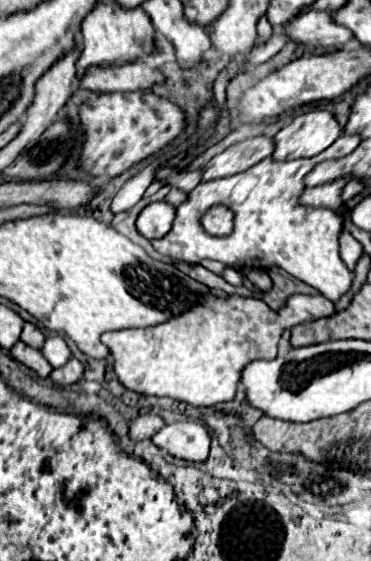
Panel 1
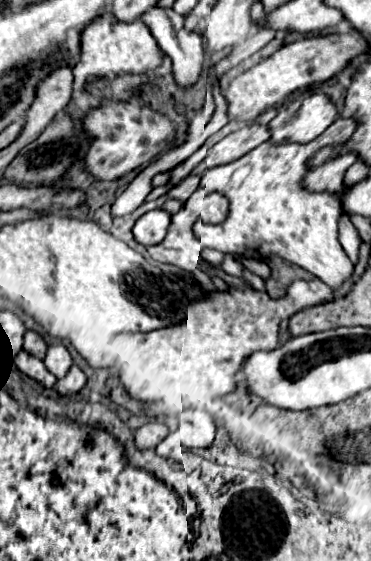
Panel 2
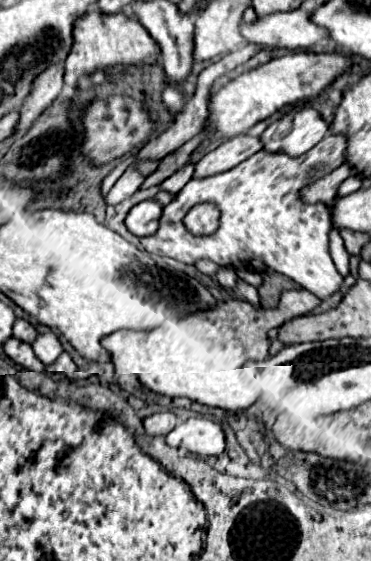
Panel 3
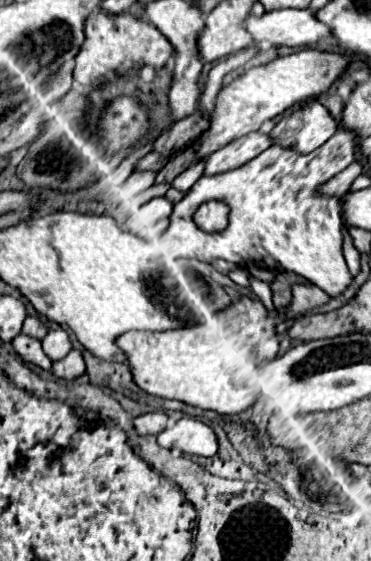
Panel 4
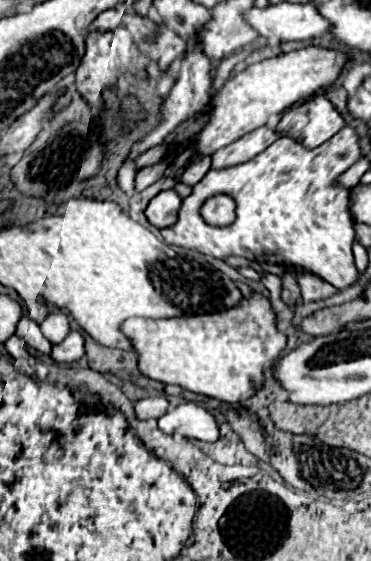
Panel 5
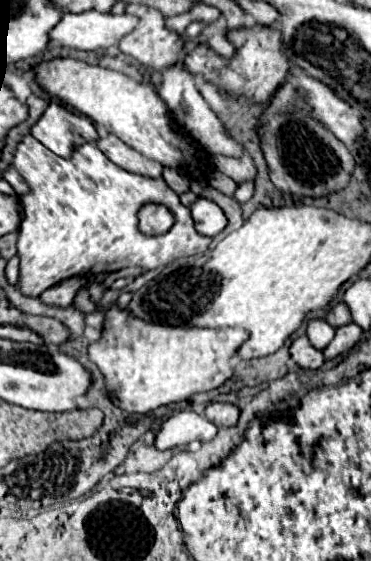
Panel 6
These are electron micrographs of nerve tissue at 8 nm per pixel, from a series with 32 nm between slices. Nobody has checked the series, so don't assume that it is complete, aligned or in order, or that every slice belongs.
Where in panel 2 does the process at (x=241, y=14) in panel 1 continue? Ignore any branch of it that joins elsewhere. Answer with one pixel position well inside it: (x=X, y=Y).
(x=228, y=23)

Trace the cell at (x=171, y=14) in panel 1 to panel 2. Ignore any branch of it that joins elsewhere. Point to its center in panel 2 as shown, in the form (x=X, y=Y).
(x=188, y=60)

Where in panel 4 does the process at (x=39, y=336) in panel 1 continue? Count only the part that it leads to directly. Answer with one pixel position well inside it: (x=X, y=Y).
(x=37, y=331)

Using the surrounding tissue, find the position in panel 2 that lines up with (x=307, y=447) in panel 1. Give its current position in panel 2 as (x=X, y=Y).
(x=300, y=439)

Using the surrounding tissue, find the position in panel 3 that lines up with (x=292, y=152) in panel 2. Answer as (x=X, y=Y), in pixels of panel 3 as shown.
(x=283, y=166)

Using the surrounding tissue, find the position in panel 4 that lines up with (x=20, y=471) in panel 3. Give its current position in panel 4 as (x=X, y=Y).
(x=10, y=474)

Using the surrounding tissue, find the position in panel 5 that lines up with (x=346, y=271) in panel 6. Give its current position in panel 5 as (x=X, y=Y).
(x=21, y=280)

